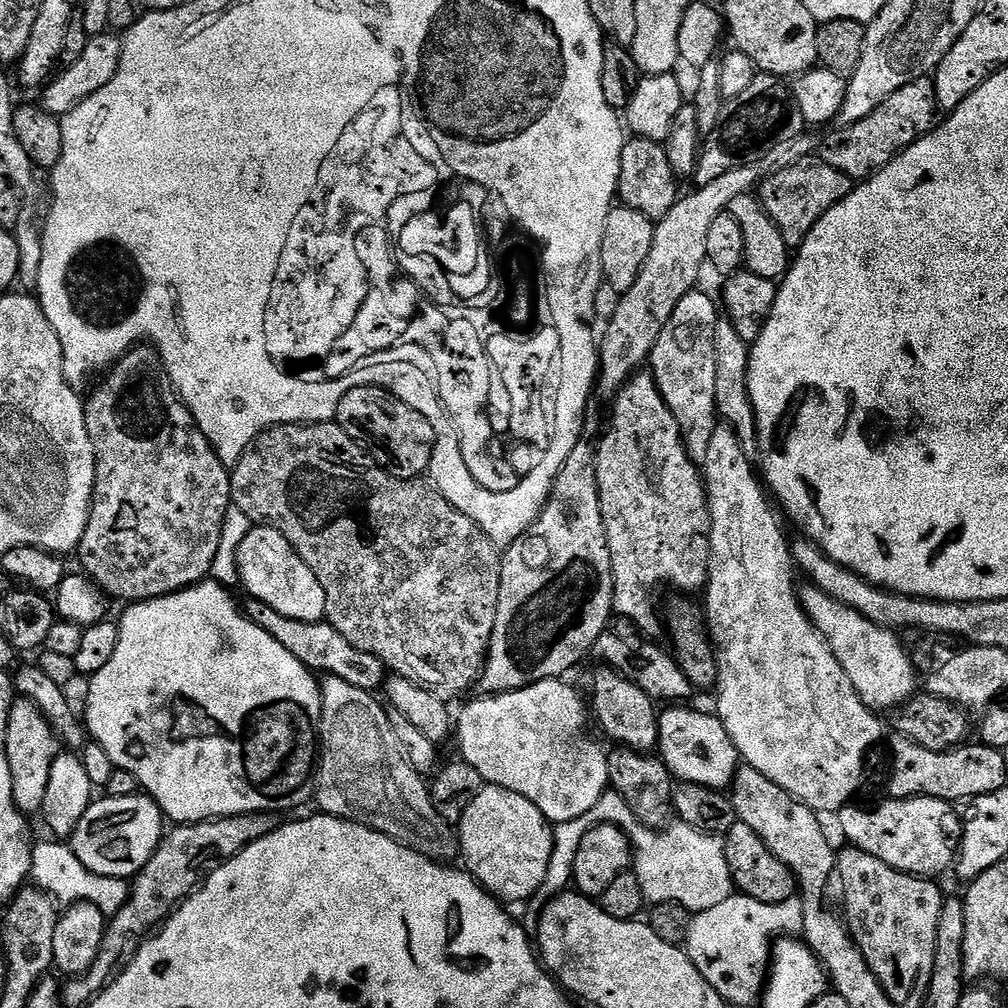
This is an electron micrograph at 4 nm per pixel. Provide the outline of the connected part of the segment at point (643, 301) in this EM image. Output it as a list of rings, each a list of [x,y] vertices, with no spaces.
[[[805,134],[799,136],[798,138],[794,138],[790,142],[782,142],[775,150],[770,150],[770,154],[766,154],[766,158],[762,158],[758,162],[754,162],[753,164],[747,164],[746,166],[742,166],[741,168],[735,168],[734,170],[730,170],[726,174],[722,174],[722,178],[714,178],[714,182],[710,182],[709,184],[701,184],[695,190],[697,192],[692,192],[689,196],[681,195],[679,199],[676,201],[676,205],[667,212],[661,220],[655,221],[656,229],[654,230],[654,242],[650,246],[650,258],[646,258],[646,266],[642,266],[642,274],[638,274],[638,282],[634,282],[634,286],[630,286],[630,290],[626,293],[623,293],[619,297],[620,300],[616,304],[616,309],[612,312],[612,317],[608,320],[608,325],[605,326],[604,332],[602,328],[602,335],[598,340],[598,392],[600,392],[604,396],[608,396],[607,398],[615,397],[616,393],[619,392],[620,387],[625,384],[632,376],[636,375],[637,372],[641,371],[649,363],[652,351],[654,350],[654,342],[658,342],[658,334],[662,334],[662,330],[666,326],[666,322],[670,322],[670,314],[674,314],[674,306],[678,306],[678,302],[682,302],[682,298],[686,298],[686,294],[688,292],[693,291],[697,287],[696,284],[700,280],[700,271],[703,268],[706,268],[706,261],[708,255],[706,254],[706,234],[710,234],[710,222],[714,222],[714,218],[718,218],[718,214],[722,214],[727,208],[730,206],[730,202],[734,202],[734,198],[738,194],[749,194],[759,185],[761,180],[768,179],[769,176],[774,175],[778,170],[786,170],[786,166],[792,166],[798,163],[799,160],[807,160],[809,157],[813,155],[817,151],[818,148],[818,140],[815,140],[811,134]]]

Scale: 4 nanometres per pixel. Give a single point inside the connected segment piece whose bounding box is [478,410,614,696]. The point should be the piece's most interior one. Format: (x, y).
(555, 598)

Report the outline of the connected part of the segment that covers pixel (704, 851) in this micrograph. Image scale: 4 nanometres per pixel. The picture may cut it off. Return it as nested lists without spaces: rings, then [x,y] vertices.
[[[609,790],[591,810],[582,814],[582,818],[555,825],[555,843],[560,846],[579,845],[585,839],[587,832],[584,831],[591,824],[612,824],[628,835],[628,843],[634,853],[634,875],[649,905],[680,904],[695,914],[710,910],[710,906],[718,906],[718,902],[726,902],[726,898],[734,895],[730,866],[726,862],[724,842],[720,836],[710,836],[679,822],[663,830],[648,828],[637,822],[636,815],[617,792]]]

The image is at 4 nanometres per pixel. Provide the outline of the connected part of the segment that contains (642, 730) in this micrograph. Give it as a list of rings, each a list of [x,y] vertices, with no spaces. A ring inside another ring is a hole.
[[[604,666],[599,670],[601,672],[592,680],[592,700],[590,696],[590,712],[595,723],[596,720],[600,723],[601,730],[613,740],[613,745],[619,746],[621,749],[631,749],[633,752],[651,753],[660,742],[657,705],[637,684],[630,682],[624,676],[619,676],[612,668]]]

